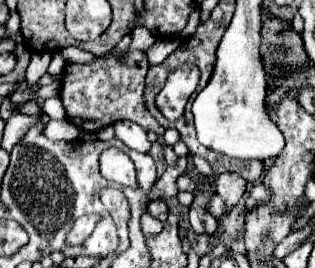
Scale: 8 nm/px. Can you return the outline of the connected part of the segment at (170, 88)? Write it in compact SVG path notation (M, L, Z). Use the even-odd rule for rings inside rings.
M191 64L179 66L169 76L163 90L157 94L157 108L161 110L161 114L167 120L175 122L183 114L185 104L189 96L195 92L197 84L199 84L199 70Z

